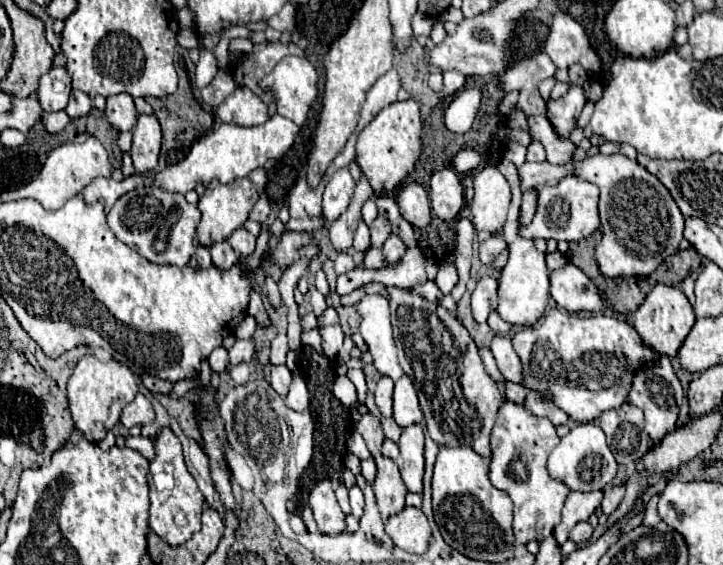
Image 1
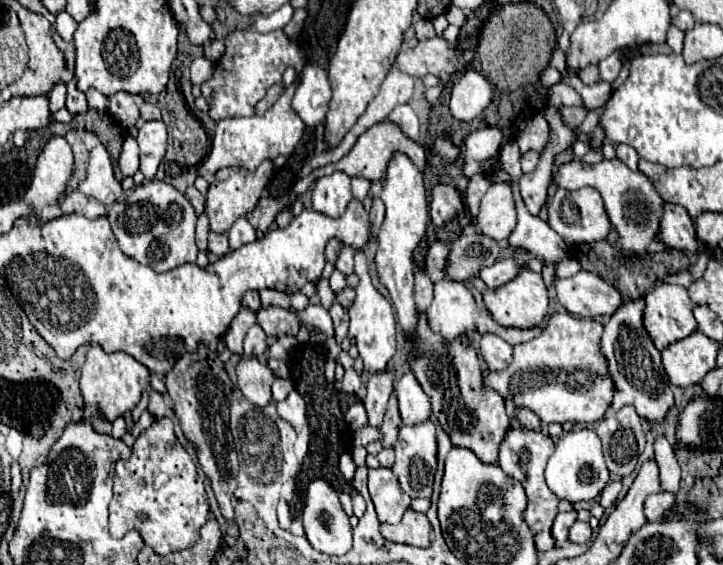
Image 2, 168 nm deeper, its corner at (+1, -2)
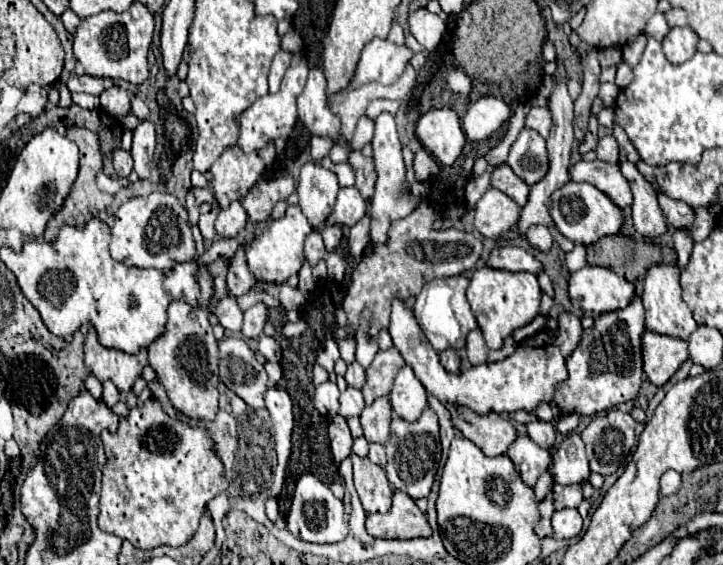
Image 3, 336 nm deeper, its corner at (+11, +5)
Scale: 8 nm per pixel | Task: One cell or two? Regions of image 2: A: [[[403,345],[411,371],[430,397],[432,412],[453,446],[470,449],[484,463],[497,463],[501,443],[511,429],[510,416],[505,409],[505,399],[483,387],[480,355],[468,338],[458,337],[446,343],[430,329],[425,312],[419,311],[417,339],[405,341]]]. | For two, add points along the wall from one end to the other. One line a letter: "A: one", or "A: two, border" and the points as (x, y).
A: one

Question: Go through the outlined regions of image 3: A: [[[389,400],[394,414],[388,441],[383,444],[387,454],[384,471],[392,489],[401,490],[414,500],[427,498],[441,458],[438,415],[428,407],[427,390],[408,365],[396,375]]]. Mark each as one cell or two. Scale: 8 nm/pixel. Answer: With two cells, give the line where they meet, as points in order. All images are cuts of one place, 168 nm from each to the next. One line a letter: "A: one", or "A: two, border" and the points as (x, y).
A: two, border (427, 407), (413, 421), (408, 421), (394, 414)

